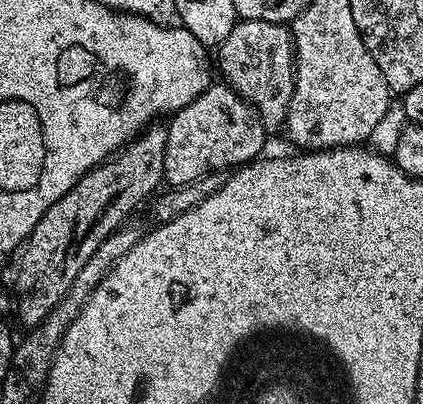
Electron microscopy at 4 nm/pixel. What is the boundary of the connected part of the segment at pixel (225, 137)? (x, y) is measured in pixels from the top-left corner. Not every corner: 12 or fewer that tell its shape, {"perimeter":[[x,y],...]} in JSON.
{"perimeter":[[210,85],[165,127],[170,188],[264,152],[252,103]]}

